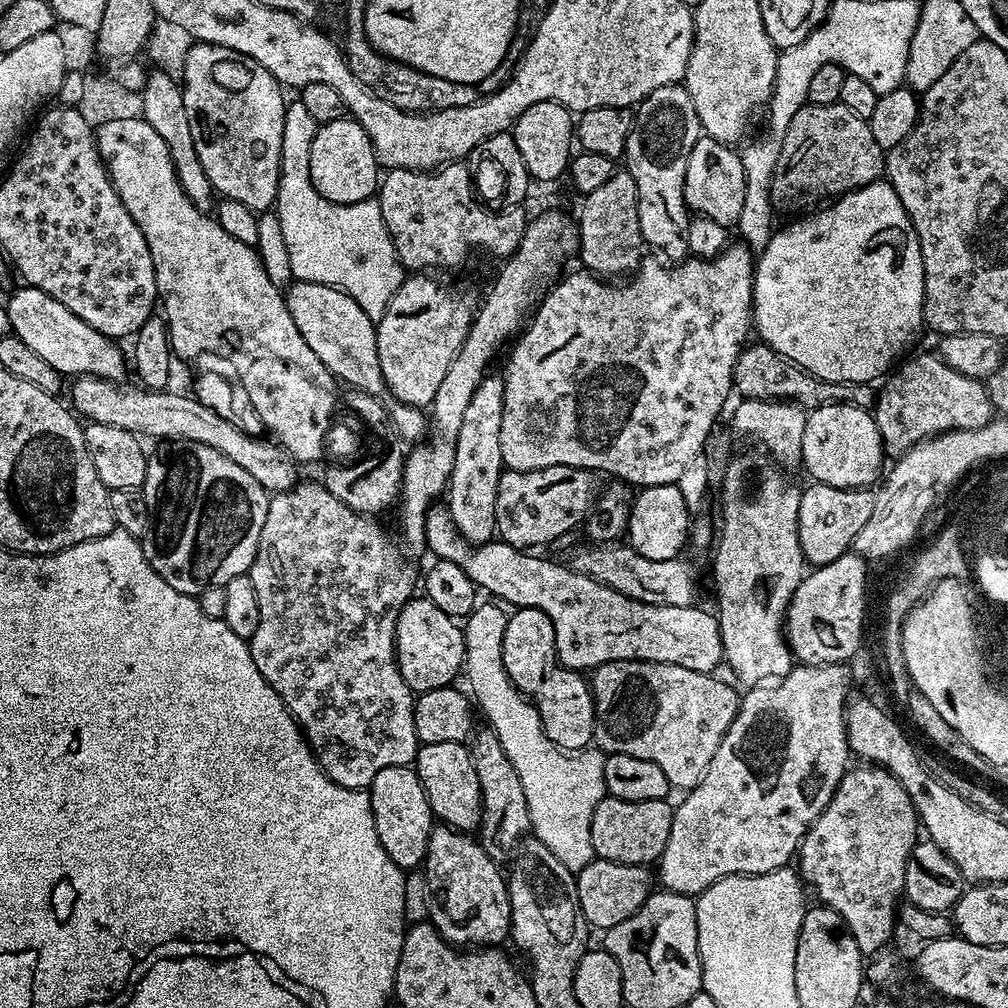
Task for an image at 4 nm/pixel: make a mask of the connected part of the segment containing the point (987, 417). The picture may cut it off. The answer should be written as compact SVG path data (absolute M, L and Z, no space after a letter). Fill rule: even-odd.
M938 354L907 360L883 381L884 389L879 389L874 405L878 434L889 457L899 458L914 445L932 436L941 436L944 432L974 430L986 426L994 419L991 398L981 381L968 378L966 374L958 374L958 370L946 366Z

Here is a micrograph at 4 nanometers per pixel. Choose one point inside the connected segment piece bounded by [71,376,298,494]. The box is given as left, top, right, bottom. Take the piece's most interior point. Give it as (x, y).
(170, 415)

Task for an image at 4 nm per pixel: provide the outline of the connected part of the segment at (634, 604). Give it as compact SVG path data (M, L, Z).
M436 502L429 508L424 542L435 559L457 564L477 589L485 588L492 595L489 597L505 605L512 604L513 609L542 610L554 626L556 659L569 670L591 670L599 664L619 660L645 660L715 673L724 660L720 621L711 611L703 612L700 606L690 604L666 606L631 600L575 572L571 566L563 568L552 560L532 556L536 554L505 544L499 538L488 544L472 544L458 534L447 503Z

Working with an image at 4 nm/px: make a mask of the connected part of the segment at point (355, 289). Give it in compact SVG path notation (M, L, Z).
M292 102L284 109L280 185L274 211L281 220L283 237L290 254L290 270L297 280L329 284L345 292L373 322L379 322L390 306L390 298L406 278L406 269L394 250L386 230L379 199L338 205L318 194L310 178L310 146L318 125L306 106Z

